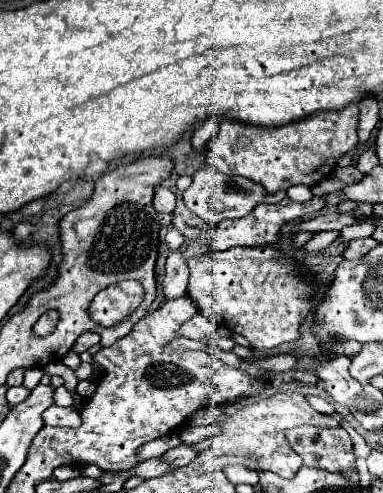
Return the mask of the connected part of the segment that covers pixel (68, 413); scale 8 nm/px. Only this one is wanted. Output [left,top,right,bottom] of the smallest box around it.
[42,405,81,428]

